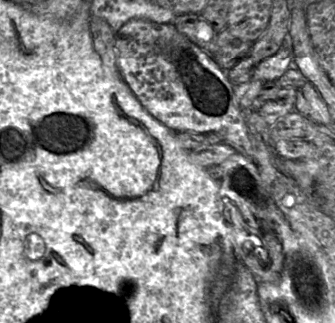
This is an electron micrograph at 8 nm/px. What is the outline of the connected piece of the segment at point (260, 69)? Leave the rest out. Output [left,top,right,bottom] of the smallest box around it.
[251,34,293,82]

